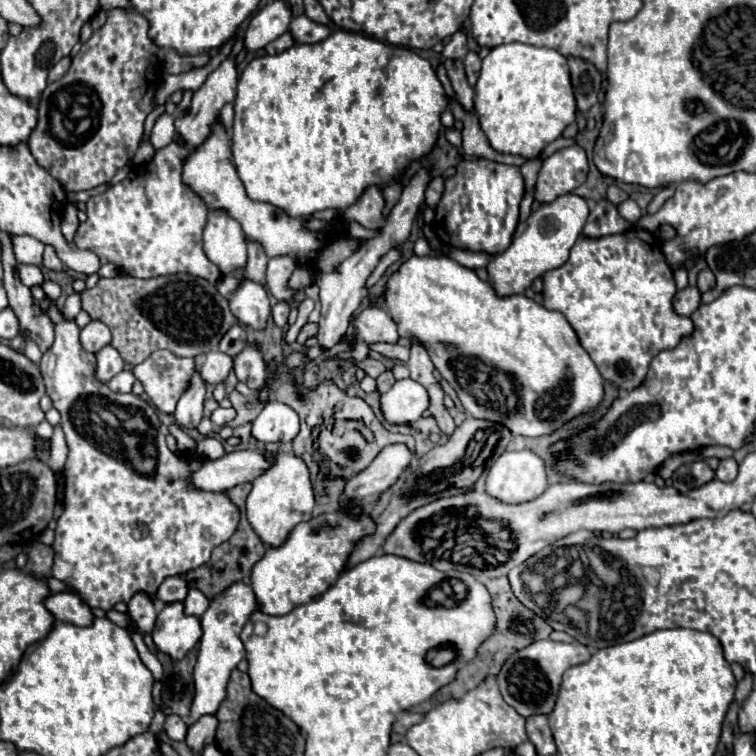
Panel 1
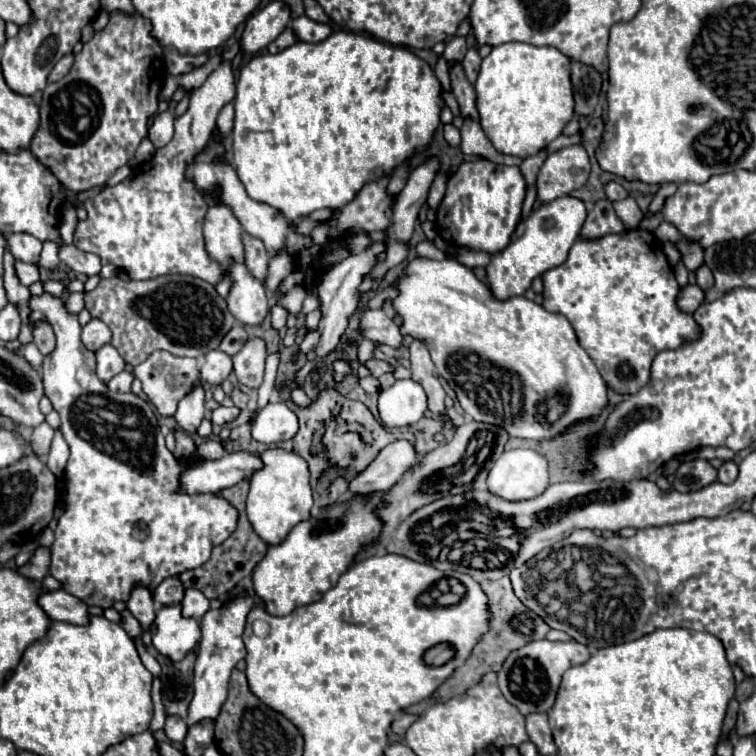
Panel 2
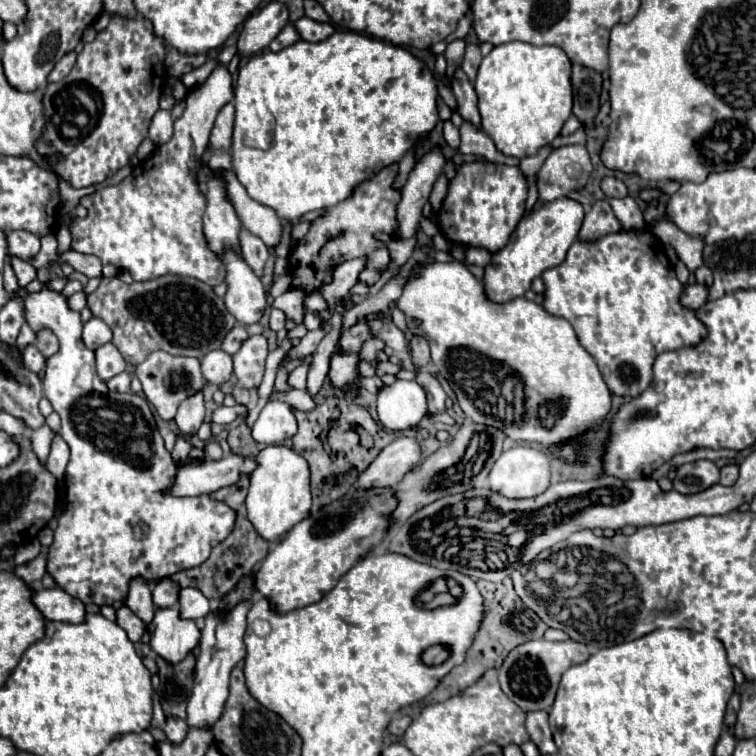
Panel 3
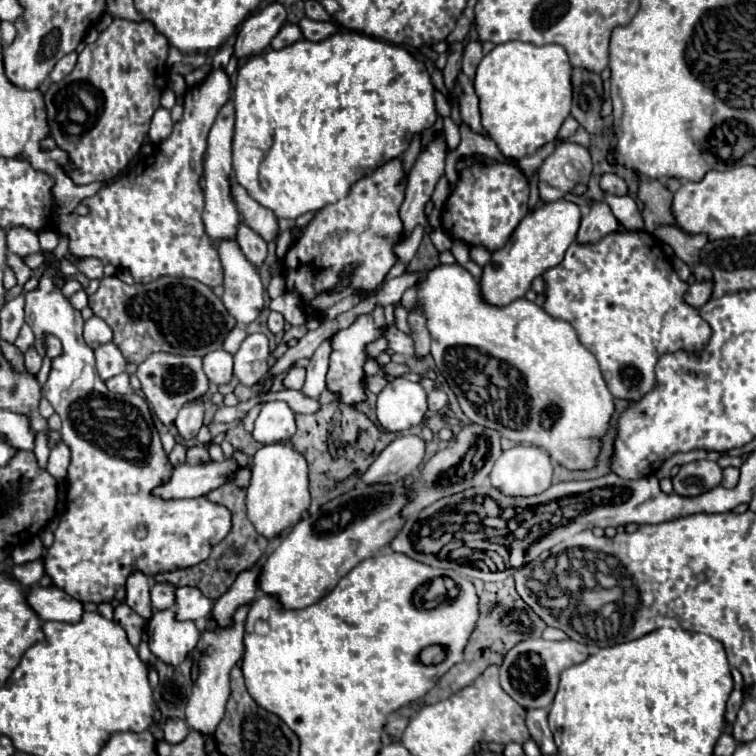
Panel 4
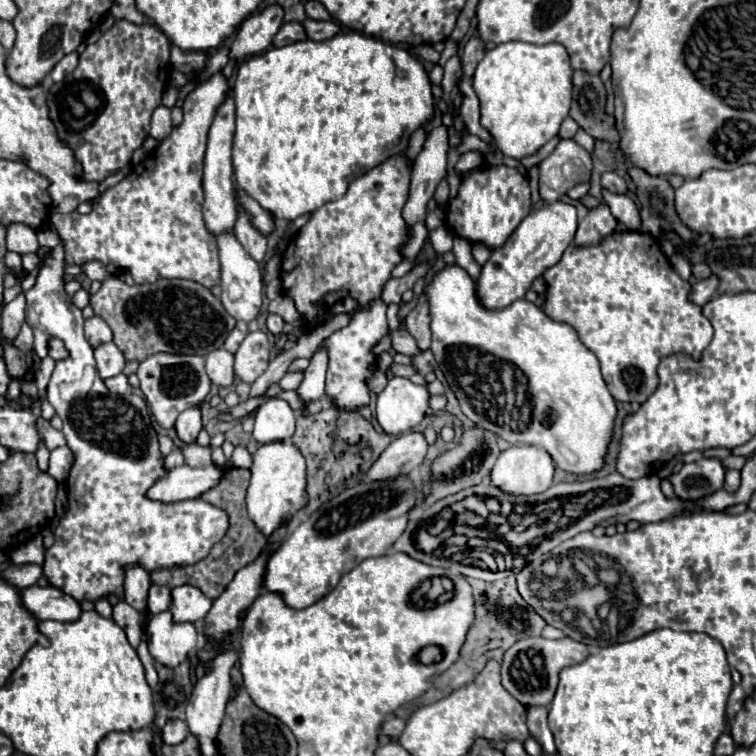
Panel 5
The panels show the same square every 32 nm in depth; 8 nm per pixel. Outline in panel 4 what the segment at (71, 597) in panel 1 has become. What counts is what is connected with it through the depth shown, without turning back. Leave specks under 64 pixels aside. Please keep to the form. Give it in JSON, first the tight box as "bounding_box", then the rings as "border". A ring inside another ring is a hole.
{"bounding_box":[28,588,84,622],"border":[[[30,588],[28,604],[38,612],[42,620],[58,620],[58,622],[80,622],[84,608],[82,602],[68,596],[64,590],[50,588]]]}

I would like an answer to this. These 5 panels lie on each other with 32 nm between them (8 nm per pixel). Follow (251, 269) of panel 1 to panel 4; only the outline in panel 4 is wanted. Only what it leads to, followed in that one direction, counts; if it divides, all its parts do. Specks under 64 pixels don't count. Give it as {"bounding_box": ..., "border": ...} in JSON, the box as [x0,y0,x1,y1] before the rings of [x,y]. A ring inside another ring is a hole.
{"bounding_box":[236,224,268,268],"border":[[[240,224],[236,242],[238,242],[240,250],[244,252],[244,256],[248,256],[248,262],[252,262],[256,268],[260,268],[264,264],[268,248],[266,248],[266,242],[256,232],[252,232],[248,226]]]}

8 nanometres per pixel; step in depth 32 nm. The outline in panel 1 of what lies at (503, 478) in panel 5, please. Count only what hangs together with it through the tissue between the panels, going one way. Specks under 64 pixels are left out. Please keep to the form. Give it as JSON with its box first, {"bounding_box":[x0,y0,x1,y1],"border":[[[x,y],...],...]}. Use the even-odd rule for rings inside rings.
{"bounding_box":[486,450,548,504],"border":[[[530,450],[504,452],[486,476],[488,496],[504,504],[522,504],[540,496],[548,486],[546,466]]]}

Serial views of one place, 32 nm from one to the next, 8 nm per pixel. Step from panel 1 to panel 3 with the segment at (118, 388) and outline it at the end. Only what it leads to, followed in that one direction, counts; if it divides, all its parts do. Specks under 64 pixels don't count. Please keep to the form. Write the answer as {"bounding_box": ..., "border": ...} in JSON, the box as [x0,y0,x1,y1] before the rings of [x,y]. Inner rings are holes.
{"bounding_box":[108,372,130,392],"border":[[[122,372],[122,374],[114,376],[112,380],[108,380],[108,388],[112,392],[130,392],[130,374]]]}

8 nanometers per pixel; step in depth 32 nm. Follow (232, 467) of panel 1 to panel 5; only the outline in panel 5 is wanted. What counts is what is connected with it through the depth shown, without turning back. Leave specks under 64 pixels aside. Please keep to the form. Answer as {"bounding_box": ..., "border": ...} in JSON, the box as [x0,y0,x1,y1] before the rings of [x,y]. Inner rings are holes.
{"bounding_box":[148,464,230,502],"border":[[[184,464],[172,468],[148,490],[148,496],[160,502],[180,502],[188,498],[198,498],[200,494],[208,492],[208,488],[220,484],[220,476],[224,476],[224,468],[230,468],[230,464],[224,466],[210,464],[206,468],[192,468]]]}

